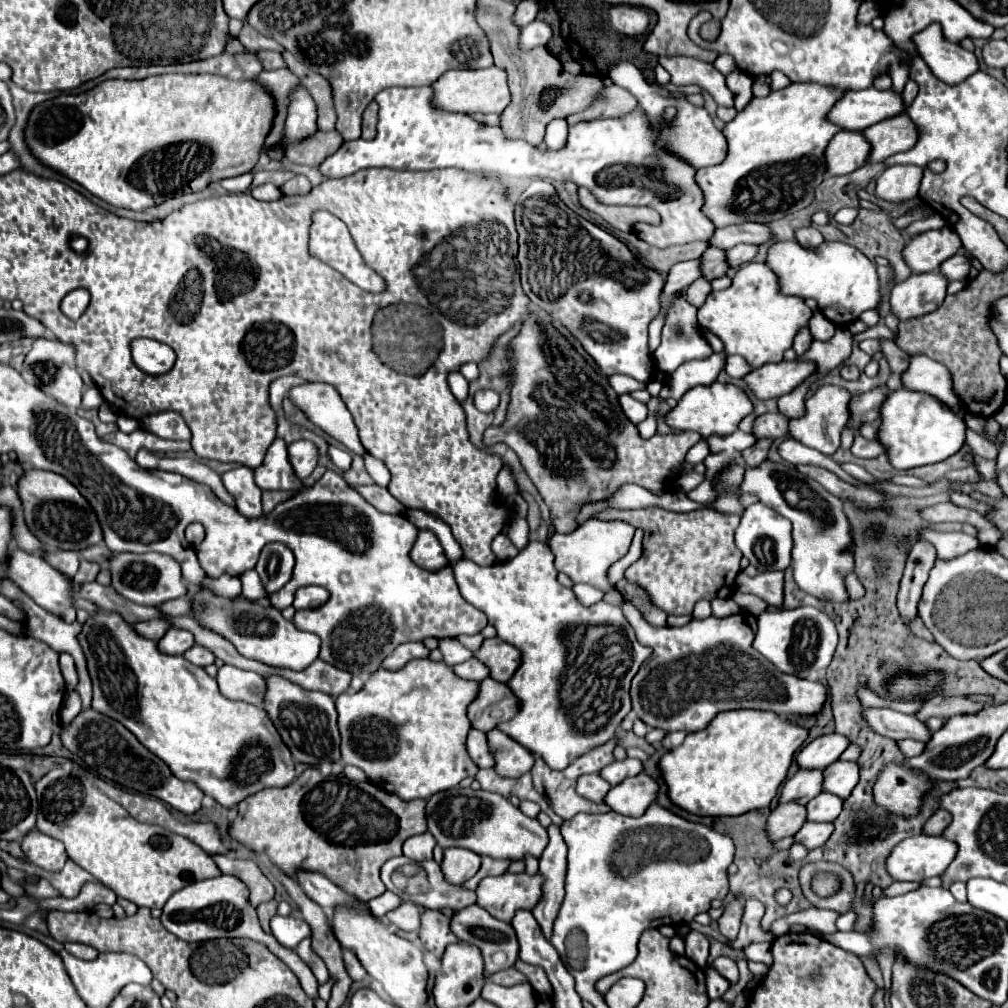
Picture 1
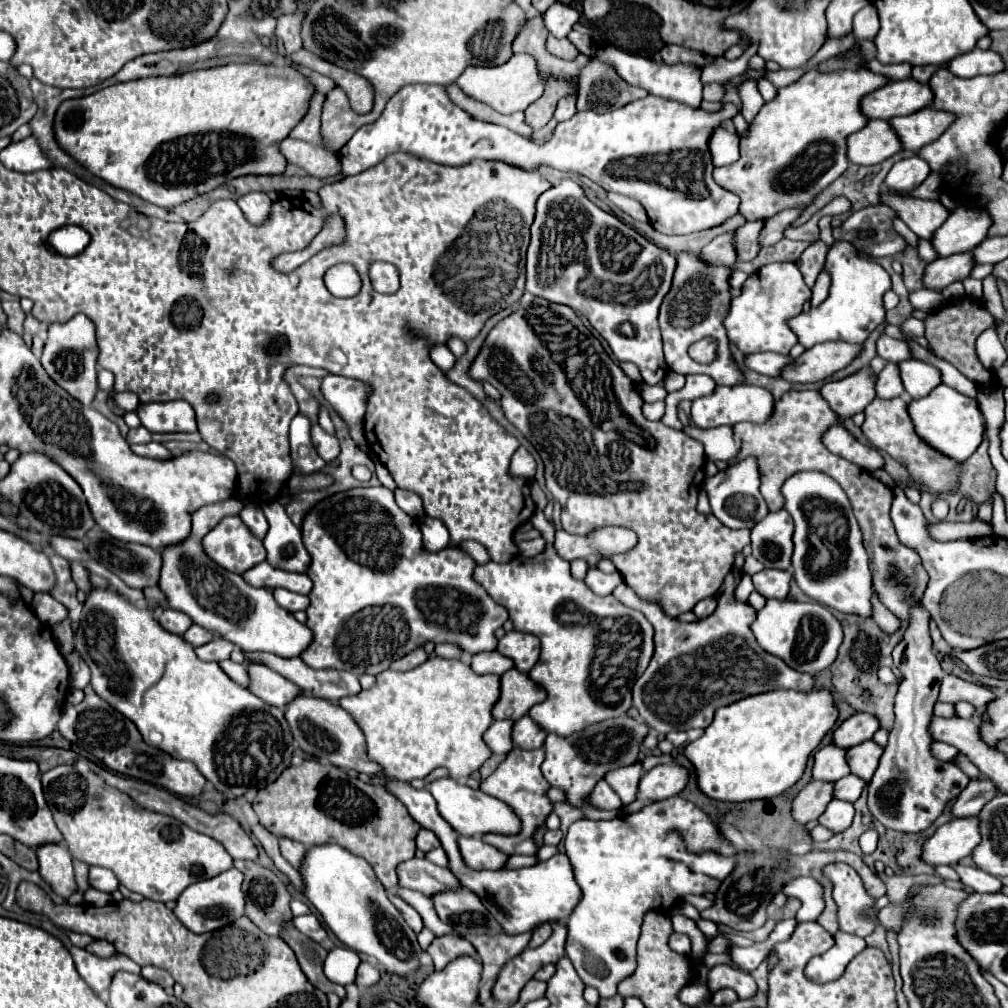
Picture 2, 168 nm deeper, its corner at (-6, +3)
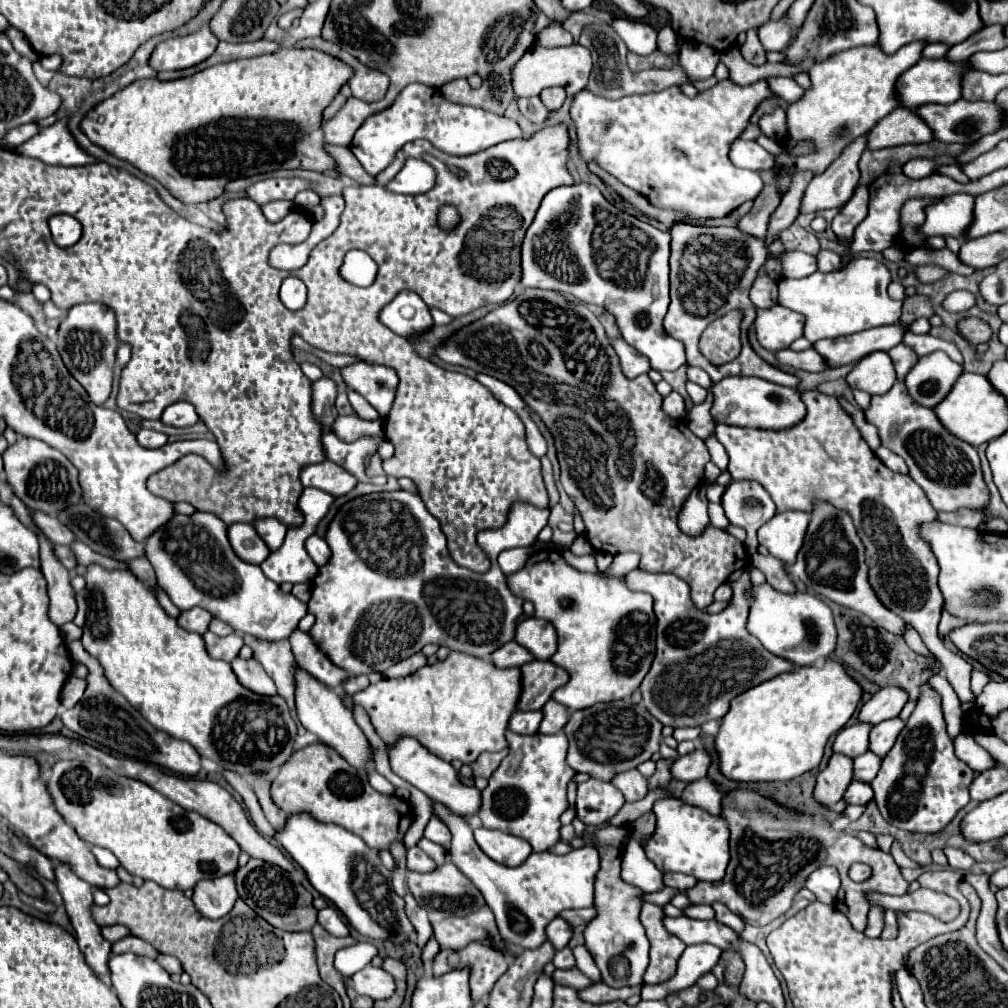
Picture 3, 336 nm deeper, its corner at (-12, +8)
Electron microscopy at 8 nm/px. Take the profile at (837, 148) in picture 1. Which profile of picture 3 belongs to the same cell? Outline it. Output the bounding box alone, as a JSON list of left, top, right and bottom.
[866,107,932,149]

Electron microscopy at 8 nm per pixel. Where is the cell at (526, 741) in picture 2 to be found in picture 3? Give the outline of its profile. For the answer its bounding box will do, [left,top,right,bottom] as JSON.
[538,699,568,735]

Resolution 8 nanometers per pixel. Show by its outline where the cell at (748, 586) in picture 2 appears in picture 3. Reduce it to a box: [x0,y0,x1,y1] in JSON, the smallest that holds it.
[722,481,776,555]

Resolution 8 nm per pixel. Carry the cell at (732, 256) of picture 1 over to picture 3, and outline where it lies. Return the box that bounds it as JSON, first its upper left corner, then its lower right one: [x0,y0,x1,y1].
[800,135,866,215]

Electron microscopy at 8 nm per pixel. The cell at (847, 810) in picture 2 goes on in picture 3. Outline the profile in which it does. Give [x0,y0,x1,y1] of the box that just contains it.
[844,781,872,805]

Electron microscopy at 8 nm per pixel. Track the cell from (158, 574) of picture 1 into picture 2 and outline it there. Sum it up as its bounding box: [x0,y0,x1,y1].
[84,526,162,590]

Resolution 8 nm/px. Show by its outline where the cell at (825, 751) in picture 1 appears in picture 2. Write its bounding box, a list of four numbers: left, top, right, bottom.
[834,712,880,748]

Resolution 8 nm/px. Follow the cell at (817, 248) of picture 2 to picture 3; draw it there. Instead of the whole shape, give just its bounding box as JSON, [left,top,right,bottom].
[816,249,840,273]

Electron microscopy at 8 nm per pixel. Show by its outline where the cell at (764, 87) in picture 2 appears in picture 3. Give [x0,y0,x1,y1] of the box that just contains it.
[766,77,804,103]

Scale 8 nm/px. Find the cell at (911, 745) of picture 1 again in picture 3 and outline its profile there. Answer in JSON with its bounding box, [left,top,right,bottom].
[954,733,996,771]

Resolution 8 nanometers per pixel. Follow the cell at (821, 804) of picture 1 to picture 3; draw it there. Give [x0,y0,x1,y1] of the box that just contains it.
[852,751,882,783]

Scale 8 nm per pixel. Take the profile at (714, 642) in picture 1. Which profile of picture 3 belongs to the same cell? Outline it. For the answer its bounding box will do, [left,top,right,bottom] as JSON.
[624,567,794,727]

